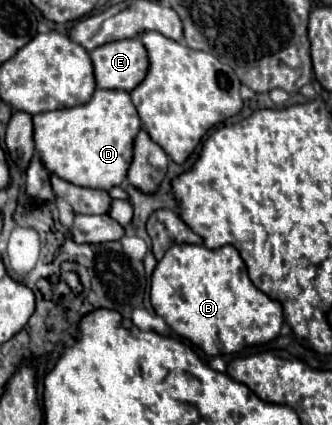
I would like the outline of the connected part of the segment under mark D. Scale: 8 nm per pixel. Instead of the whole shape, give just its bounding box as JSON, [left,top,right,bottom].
[33,88,141,190]

